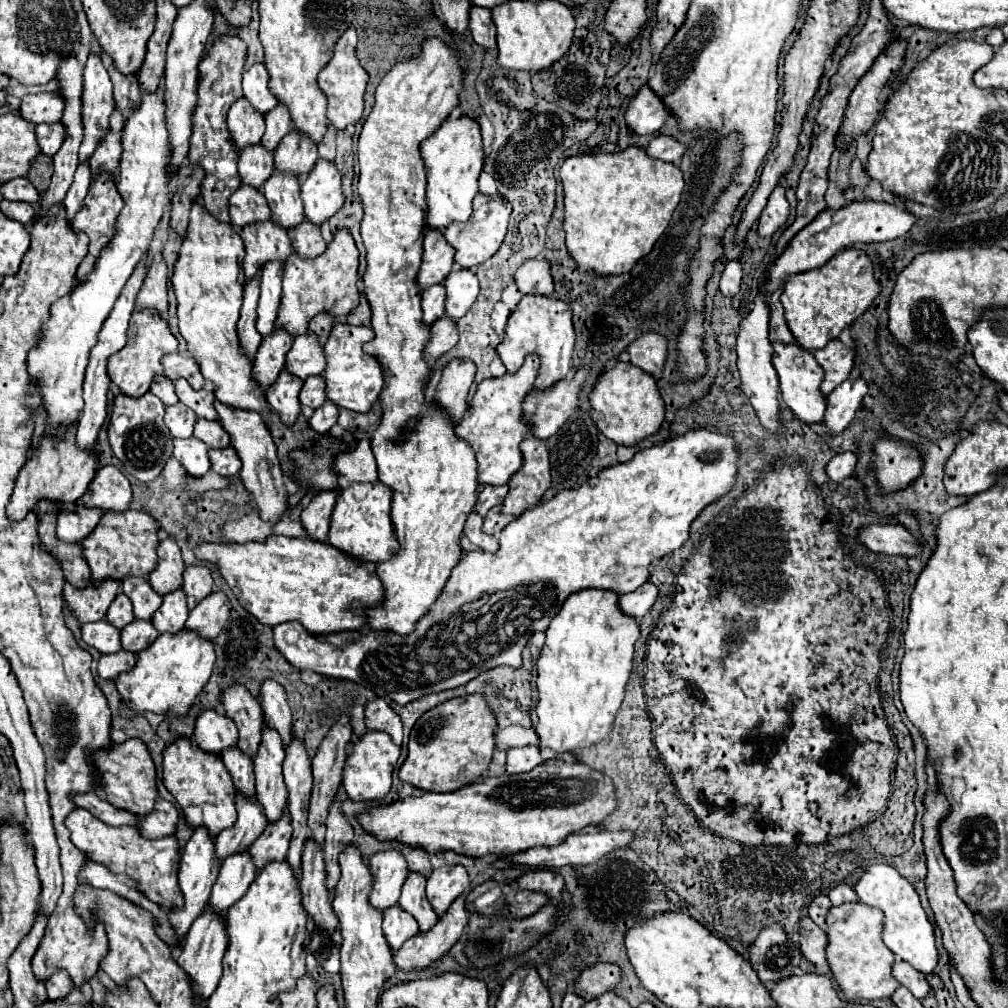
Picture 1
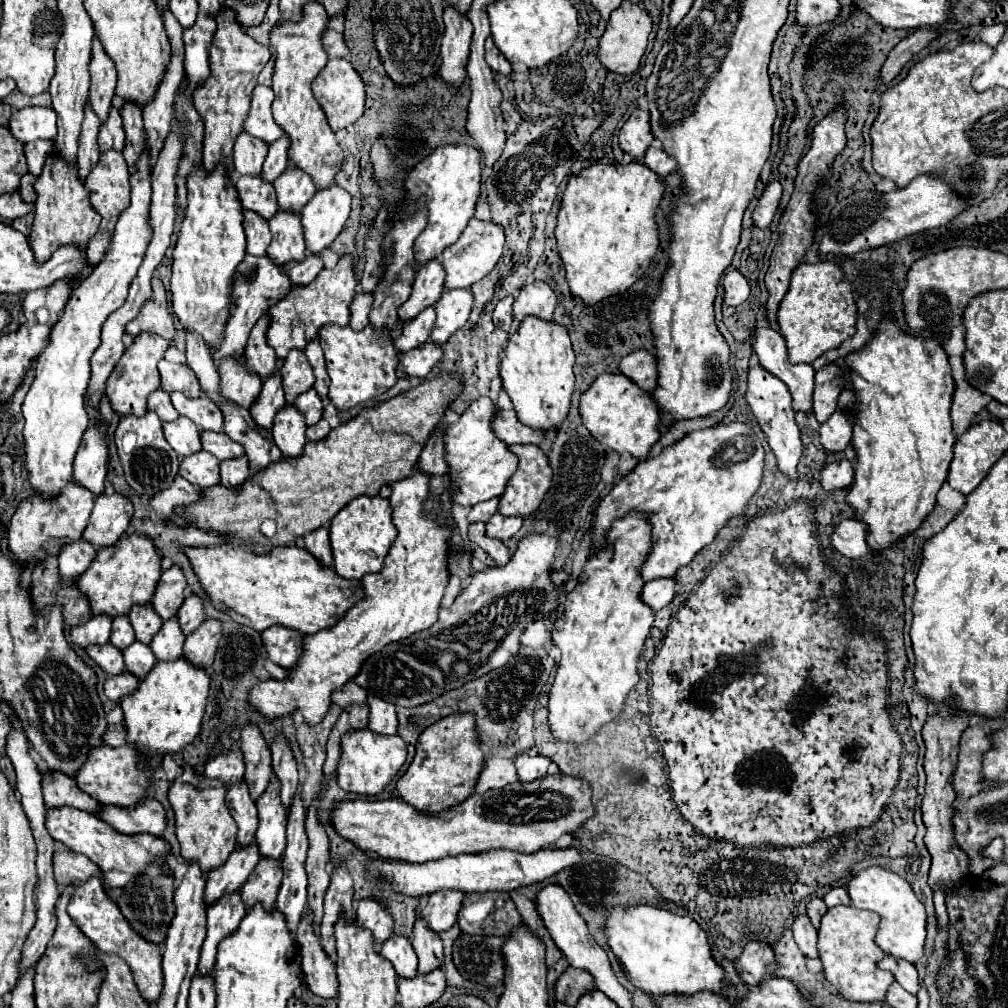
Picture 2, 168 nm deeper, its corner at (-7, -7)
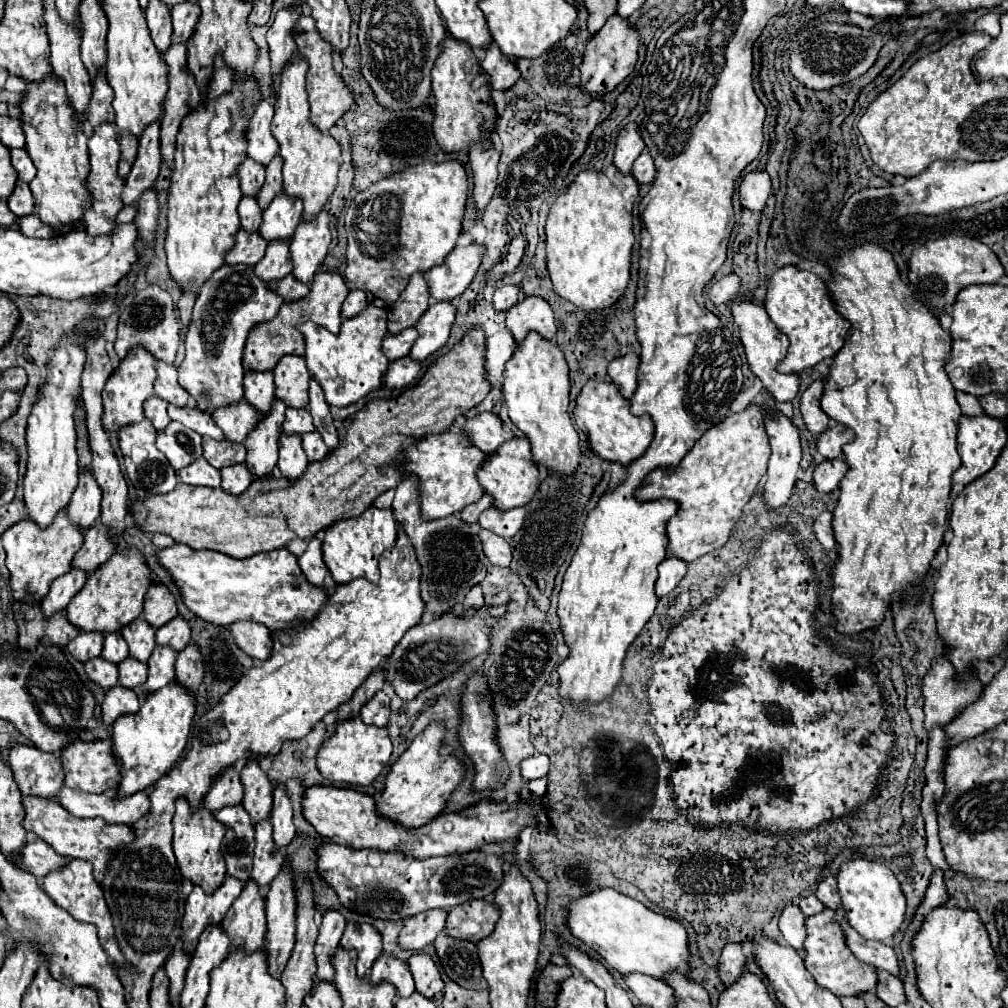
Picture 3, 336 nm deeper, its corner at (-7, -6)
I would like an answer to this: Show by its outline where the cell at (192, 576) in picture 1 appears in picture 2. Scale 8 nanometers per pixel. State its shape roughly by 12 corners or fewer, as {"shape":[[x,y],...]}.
{"shape":[[187,596],[177,612],[185,636],[205,620],[199,596]]}

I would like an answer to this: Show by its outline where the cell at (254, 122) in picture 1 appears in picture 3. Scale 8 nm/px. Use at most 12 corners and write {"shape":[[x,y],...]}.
{"shape":[[251,157],[239,165],[243,195],[255,197],[265,181],[265,165]]}

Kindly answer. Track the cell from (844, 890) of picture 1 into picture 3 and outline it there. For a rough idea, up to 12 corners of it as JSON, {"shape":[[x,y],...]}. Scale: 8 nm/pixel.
{"shape":[[825,877],[815,895],[825,907],[839,909],[835,877]]}

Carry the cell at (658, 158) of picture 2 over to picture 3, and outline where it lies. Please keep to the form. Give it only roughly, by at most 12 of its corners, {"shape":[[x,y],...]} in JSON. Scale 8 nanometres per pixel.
{"shape":[[649,149],[633,163],[639,183],[653,183],[657,169]]}

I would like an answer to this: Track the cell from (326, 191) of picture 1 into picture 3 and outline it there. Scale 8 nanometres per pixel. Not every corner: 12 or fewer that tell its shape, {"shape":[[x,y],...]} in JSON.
{"shape":[[329,209],[291,237],[293,275],[311,283],[331,245]]}

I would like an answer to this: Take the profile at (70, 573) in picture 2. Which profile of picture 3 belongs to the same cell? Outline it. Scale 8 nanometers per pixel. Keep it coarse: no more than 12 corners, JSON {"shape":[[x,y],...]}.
{"shape":[[71,567],[51,583],[41,603],[45,617],[63,611],[87,573]]}

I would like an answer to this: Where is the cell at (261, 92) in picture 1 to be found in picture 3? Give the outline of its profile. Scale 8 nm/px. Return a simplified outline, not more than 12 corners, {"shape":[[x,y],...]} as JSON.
{"shape":[[261,99],[245,131],[247,155],[267,165],[279,151],[269,129],[273,105]]}

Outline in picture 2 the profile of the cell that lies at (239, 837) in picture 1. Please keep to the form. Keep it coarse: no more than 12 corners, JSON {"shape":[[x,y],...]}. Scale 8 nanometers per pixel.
{"shape":[[255,844],[207,874],[205,904],[237,892],[261,860]]}

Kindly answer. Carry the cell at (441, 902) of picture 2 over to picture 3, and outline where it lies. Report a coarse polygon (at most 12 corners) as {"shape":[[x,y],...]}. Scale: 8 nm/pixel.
{"shape":[[429,909],[409,917],[401,947],[423,949],[445,929],[447,911]]}

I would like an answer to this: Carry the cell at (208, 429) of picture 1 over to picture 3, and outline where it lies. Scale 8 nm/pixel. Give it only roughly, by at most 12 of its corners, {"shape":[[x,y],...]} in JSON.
{"shape":[[203,441],[203,457],[217,469],[245,463],[235,441]]}

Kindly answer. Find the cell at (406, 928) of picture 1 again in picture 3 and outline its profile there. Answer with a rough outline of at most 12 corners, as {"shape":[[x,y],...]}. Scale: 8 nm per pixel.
{"shape":[[381,955],[373,969],[373,983],[393,983],[401,997],[415,991],[407,961]]}

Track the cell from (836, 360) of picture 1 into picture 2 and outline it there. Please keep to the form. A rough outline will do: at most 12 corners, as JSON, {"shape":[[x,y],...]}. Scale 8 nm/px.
{"shape":[[835,364],[815,374],[813,414],[823,424],[841,392],[841,370]]}

